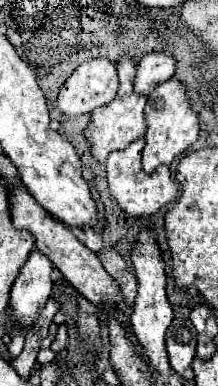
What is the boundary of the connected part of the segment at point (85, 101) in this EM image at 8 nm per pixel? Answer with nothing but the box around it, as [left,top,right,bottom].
[57,59,117,119]

